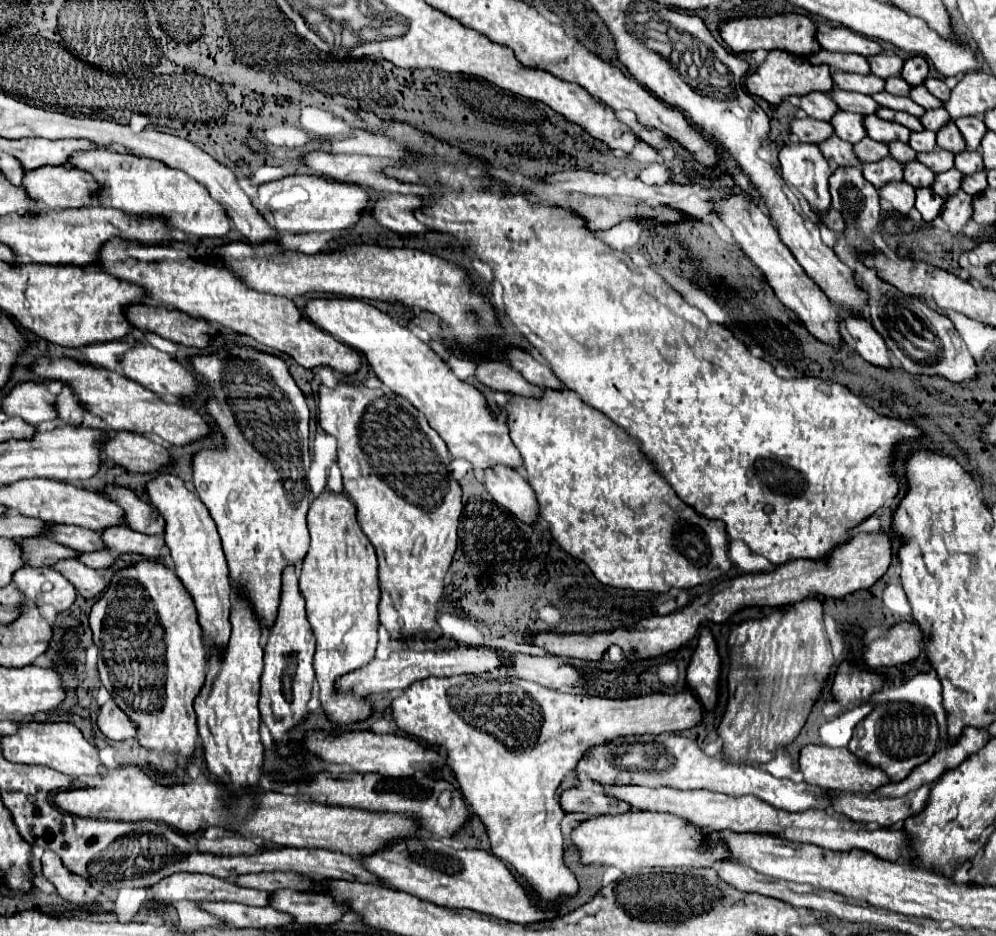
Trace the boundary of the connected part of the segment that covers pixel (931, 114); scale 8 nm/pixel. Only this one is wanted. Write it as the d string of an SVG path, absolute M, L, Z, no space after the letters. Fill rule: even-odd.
M935 108L935 110L927 110L921 118L921 124L927 128L927 130L933 130L933 132L937 132L943 124L947 124L947 120L951 120L949 116L947 116L947 110L945 108Z

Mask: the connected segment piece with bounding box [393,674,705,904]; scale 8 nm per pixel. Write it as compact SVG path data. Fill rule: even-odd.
M489 674L473 676L473 680L459 680L457 676L427 678L415 682L403 692L403 696L393 700L393 718L401 730L413 734L429 746L447 752L449 768L457 778L461 792L467 796L473 812L487 826L493 854L517 870L517 874L525 878L527 884L537 892L543 904L573 898L579 888L573 872L563 862L563 834L559 826L563 810L557 800L557 786L563 776L569 770L575 770L581 756L597 744L607 744L621 736L681 732L701 724L703 712L703 704L691 690L675 694L655 692L623 700L581 698L543 688L521 678L497 680Z

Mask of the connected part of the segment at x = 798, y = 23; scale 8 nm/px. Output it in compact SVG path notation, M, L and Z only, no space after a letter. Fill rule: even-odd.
M775 14L775 16L751 16L751 18L733 18L719 26L723 42L737 54L753 50L787 50L797 56L805 56L819 50L815 40L815 26L807 16L799 14Z

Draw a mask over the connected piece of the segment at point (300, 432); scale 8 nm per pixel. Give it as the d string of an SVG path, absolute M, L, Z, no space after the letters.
M247 350L247 352L239 352L239 354L227 354L225 358L219 358L217 354L209 354L209 356L197 356L193 358L193 366L199 372L199 376L203 376L203 380L207 380L207 388L211 390L213 398L207 402L207 410L213 416L213 420L217 422L217 428L221 430L221 434L225 436L225 448L217 448L217 450L201 450L195 458L193 458L193 484L195 490L201 498L201 502L205 504L205 508L209 510L213 522L217 524L217 532L221 536L223 542L223 552L227 556L229 562L229 570L231 570L231 580L233 580L233 588L237 594L245 596L249 600L249 604L253 606L253 612L257 616L257 620L261 622L261 626L271 628L275 624L277 618L277 610L279 610L279 600L281 600L281 574L287 566L295 566L299 568L299 564L303 562L303 558L307 556L307 548L309 548L309 532L307 532L307 510L309 510L309 502L313 500L311 490L309 490L309 482L307 482L307 474L309 474L309 448L307 448L307 438L309 438L309 408L307 408L307 400L303 396L303 392L297 388L295 380L291 378L287 364L271 354L263 354L257 350Z

